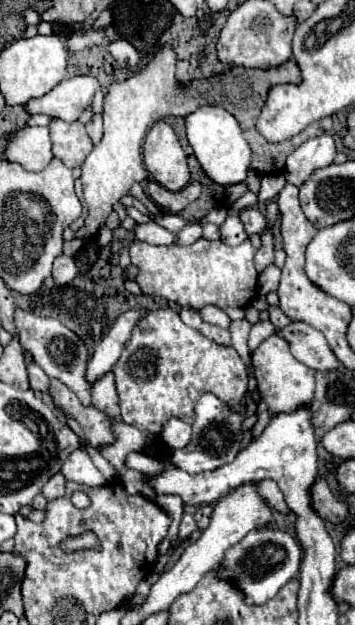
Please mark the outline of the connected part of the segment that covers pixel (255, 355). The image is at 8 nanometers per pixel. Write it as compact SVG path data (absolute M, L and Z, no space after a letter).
M280 335L268 337L266 341L260 343L256 351L252 351L252 365L254 365L254 375L258 379L258 389L272 415L294 413L300 407L310 407L312 397L314 397L314 373L316 371L296 361L288 349L288 343Z

